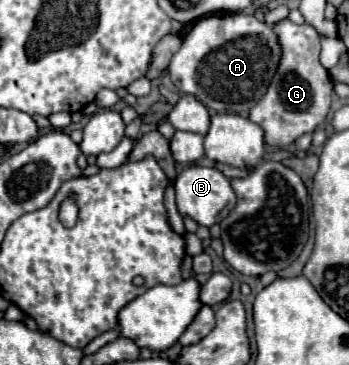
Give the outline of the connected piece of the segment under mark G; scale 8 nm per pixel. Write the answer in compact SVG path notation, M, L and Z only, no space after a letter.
M288 19L272 25L278 35L278 43L282 47L282 57L278 69L270 81L264 97L250 109L250 121L264 129L264 139L268 145L288 147L300 135L312 133L328 115L330 97L332 97L332 81L328 71L320 65L320 39L312 25L296 25Z

